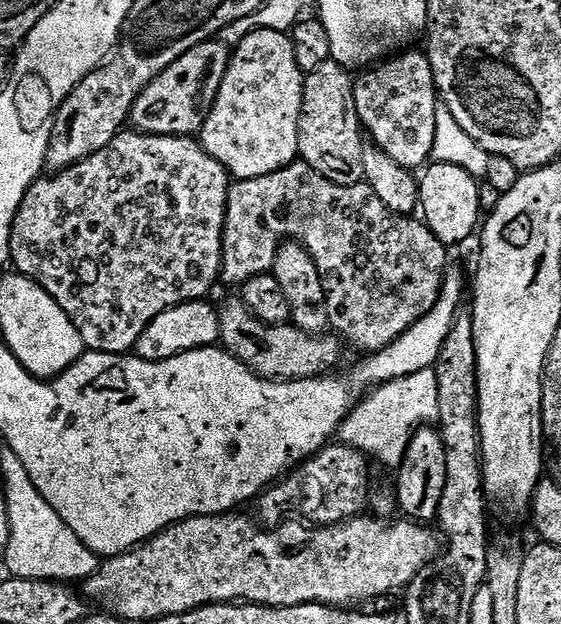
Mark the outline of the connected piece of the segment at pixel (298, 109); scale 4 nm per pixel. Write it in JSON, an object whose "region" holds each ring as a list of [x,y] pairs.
{"region":[[[276,27],[252,33],[234,49],[234,58],[220,82],[220,92],[214,98],[212,113],[206,119],[198,140],[204,149],[222,163],[222,167],[237,182],[270,176],[296,164],[300,157],[300,116],[304,113],[304,83],[306,74],[300,70],[294,55],[294,43],[287,32]]]}

